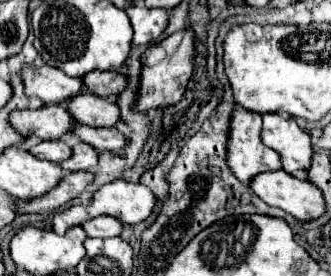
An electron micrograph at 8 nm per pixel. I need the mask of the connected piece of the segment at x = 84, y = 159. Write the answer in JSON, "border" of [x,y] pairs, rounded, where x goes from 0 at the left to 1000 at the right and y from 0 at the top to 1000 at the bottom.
{"border":[[[230,522],[224,529],[224,558],[211,580],[187,587],[187,616],[211,616],[211,623],[236,623],[236,616],[278,616],[296,594],[296,543],[272,536],[272,522]]]}

